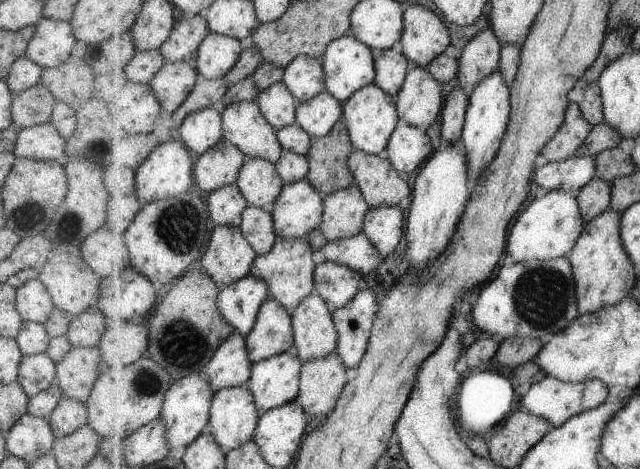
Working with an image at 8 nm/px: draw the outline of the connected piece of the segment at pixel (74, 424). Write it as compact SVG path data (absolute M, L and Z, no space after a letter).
M61 398L46 417L54 438L60 438L86 423L84 402Z

